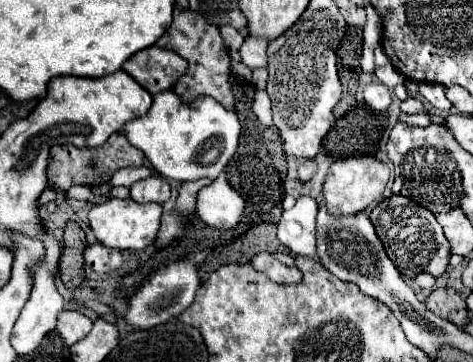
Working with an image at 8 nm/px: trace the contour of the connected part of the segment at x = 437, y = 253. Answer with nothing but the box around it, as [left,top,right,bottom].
[370,195,450,279]

